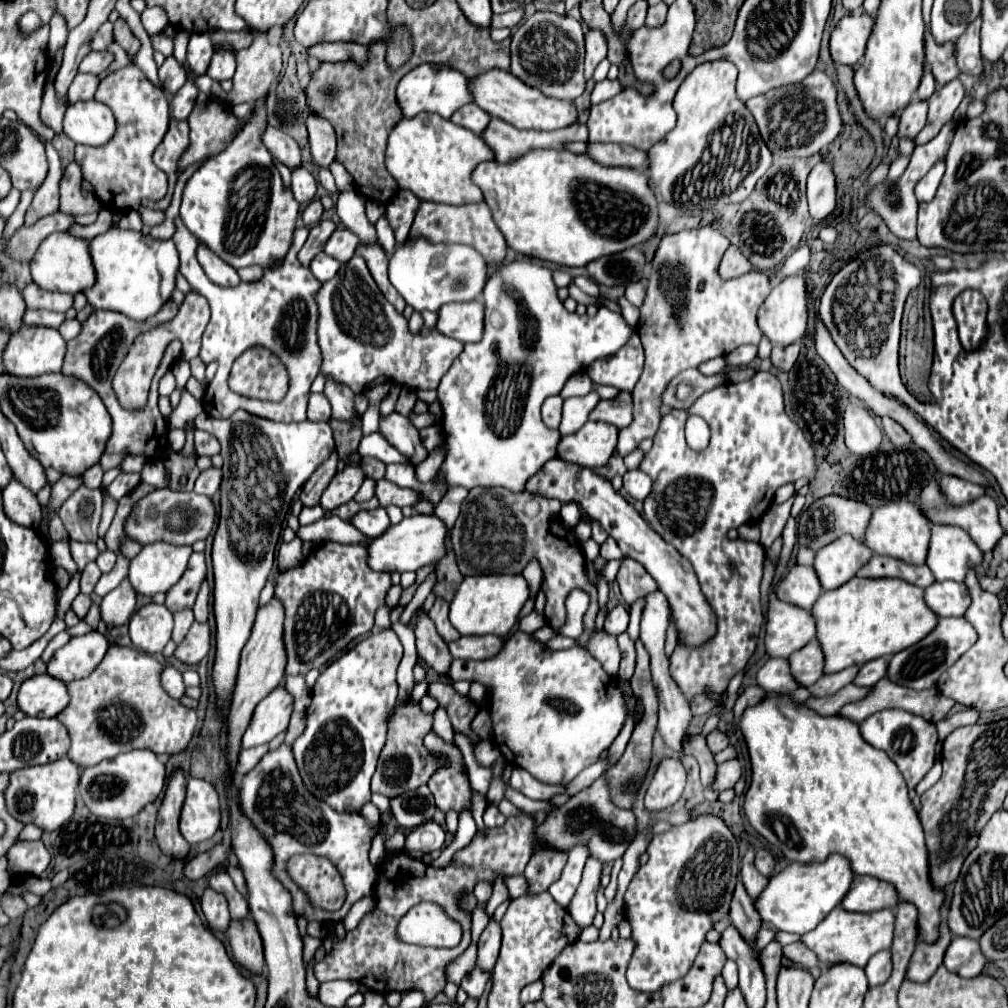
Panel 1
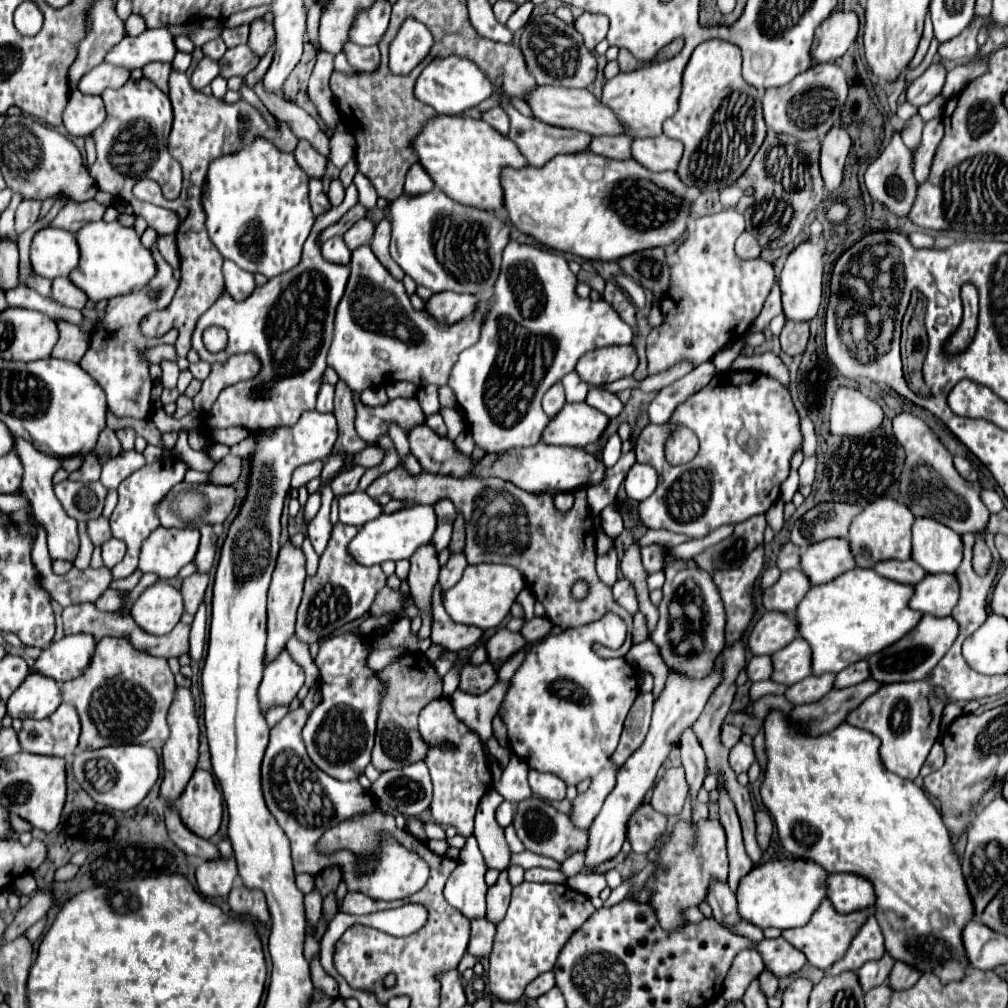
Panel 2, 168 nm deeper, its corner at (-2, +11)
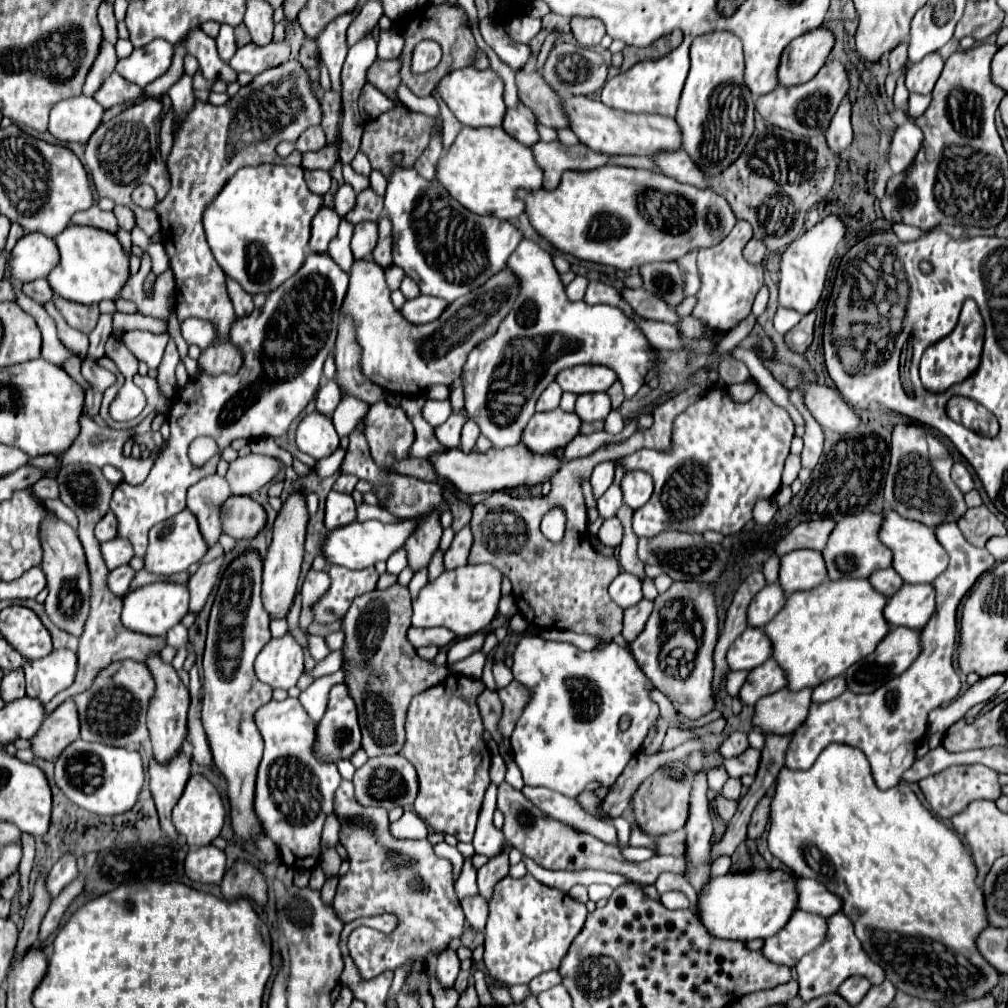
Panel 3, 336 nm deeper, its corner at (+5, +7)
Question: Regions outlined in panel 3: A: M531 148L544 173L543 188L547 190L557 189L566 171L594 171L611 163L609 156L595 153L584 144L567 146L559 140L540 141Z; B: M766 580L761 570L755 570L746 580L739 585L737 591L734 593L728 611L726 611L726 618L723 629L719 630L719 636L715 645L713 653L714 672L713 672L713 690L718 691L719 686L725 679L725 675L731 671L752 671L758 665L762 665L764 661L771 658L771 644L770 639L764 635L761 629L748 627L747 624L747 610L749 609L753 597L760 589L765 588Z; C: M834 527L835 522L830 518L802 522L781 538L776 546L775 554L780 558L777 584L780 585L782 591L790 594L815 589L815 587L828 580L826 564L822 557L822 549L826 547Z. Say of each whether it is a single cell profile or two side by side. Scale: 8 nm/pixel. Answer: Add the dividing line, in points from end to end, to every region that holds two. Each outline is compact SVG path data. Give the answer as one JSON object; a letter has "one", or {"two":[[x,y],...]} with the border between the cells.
{"A":"one","B":{"two":[[747,626],[733,640],[725,652],[725,663],[729,671]]},"C":{"two":[[821,552],[809,548],[798,548],[786,552],[779,557]]}}

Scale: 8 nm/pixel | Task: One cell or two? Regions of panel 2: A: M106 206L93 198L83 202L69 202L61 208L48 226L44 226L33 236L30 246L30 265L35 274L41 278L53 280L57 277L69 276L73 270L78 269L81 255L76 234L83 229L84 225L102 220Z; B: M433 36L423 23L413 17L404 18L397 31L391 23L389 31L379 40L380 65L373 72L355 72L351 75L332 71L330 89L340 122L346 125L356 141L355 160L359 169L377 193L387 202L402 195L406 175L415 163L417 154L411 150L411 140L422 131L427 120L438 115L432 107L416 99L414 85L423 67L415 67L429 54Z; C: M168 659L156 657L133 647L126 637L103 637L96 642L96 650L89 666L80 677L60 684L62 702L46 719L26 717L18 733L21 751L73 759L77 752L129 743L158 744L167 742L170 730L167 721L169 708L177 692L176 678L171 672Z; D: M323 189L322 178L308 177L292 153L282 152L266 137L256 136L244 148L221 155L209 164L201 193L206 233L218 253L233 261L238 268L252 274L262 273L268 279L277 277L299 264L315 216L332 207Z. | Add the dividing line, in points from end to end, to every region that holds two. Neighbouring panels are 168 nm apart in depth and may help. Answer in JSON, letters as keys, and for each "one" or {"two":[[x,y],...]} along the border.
{"A":{"two":[[48,226],[56,225],[75,234]]},"B":{"two":[[396,30],[387,48],[388,68],[394,73],[402,74],[415,67]]},"C":{"two":[[62,702],[69,703],[76,711],[79,719],[77,751]]},"D":{"two":[[308,177],[307,195],[309,206],[315,215]]}}

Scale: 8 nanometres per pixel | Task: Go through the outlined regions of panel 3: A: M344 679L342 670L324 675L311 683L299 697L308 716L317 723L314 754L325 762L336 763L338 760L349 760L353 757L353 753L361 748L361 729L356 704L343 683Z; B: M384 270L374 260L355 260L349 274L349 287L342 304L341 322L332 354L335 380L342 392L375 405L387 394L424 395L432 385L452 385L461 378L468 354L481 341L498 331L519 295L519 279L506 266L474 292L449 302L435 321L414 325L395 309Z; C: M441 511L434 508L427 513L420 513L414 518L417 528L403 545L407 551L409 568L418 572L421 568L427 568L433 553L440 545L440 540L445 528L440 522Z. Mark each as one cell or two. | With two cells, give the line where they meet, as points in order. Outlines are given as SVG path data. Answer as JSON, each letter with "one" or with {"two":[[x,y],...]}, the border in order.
{"A":{"two":[[342,683],[335,684],[329,690],[328,698],[325,702],[325,713],[318,724]]},"B":{"two":[[342,317],[347,315],[354,323],[361,353],[359,370],[387,393]]},"C":"one"}

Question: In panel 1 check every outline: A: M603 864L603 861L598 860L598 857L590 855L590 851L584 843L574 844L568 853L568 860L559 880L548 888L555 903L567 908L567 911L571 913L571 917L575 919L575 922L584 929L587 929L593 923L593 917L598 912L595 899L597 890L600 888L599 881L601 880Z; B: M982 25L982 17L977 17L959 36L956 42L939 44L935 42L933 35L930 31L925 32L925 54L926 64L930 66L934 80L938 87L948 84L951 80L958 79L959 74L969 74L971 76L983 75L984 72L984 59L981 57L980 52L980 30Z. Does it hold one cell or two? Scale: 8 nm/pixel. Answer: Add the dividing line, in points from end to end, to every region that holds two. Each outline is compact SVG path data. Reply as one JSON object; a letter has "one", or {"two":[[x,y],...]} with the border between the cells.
{"A":{"two":[[589,854],[586,857],[576,890],[567,907]]},"B":{"two":[[954,42],[955,59],[961,73]]}}

